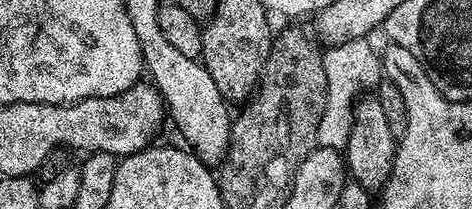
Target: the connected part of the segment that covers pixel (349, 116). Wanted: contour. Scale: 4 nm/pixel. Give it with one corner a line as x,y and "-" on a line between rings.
352,38
346,42
335,43
323,51
322,63
326,72
327,98
318,126
318,146
336,151
345,149
351,128
354,126
358,96
368,88
375,85
376,88
379,85
379,78
381,81
384,72
381,67
381,57
369,42
370,40
366,38

